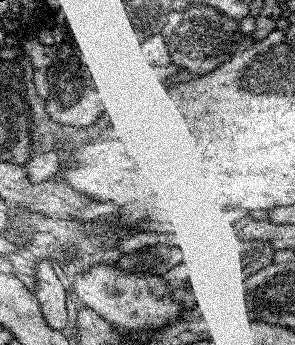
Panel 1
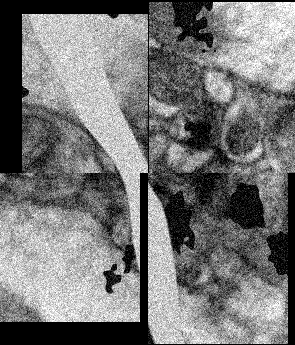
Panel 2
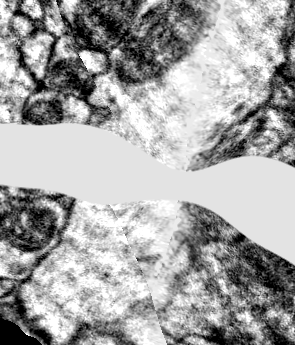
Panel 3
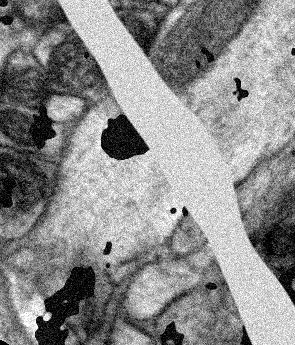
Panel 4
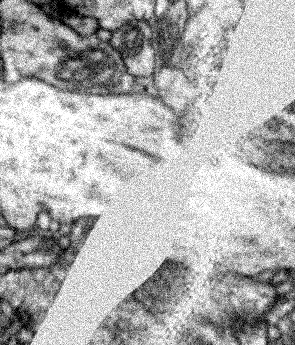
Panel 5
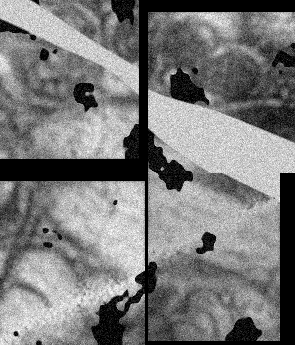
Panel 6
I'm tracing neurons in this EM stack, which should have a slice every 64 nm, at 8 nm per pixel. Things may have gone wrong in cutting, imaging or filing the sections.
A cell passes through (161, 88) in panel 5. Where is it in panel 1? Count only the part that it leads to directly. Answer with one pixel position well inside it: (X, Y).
(153, 51)

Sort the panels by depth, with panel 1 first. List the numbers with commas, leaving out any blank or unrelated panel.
1, 6, 4, 2, 3, 5

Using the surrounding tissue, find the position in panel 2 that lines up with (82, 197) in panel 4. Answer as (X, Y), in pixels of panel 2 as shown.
(39, 78)

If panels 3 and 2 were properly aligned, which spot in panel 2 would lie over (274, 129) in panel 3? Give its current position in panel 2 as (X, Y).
(121, 198)

